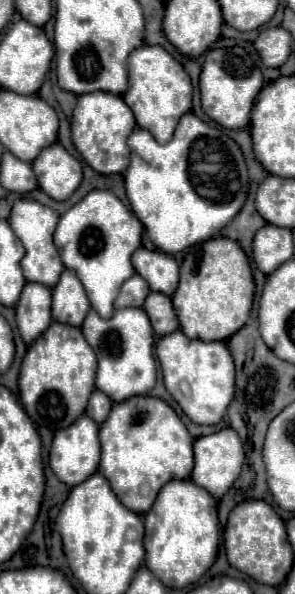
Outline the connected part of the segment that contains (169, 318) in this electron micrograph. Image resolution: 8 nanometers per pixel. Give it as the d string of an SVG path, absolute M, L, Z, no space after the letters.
M150 292L144 304L144 310L152 322L152 328L158 336L170 334L178 330L178 318L172 308L172 300L166 294L160 292Z

